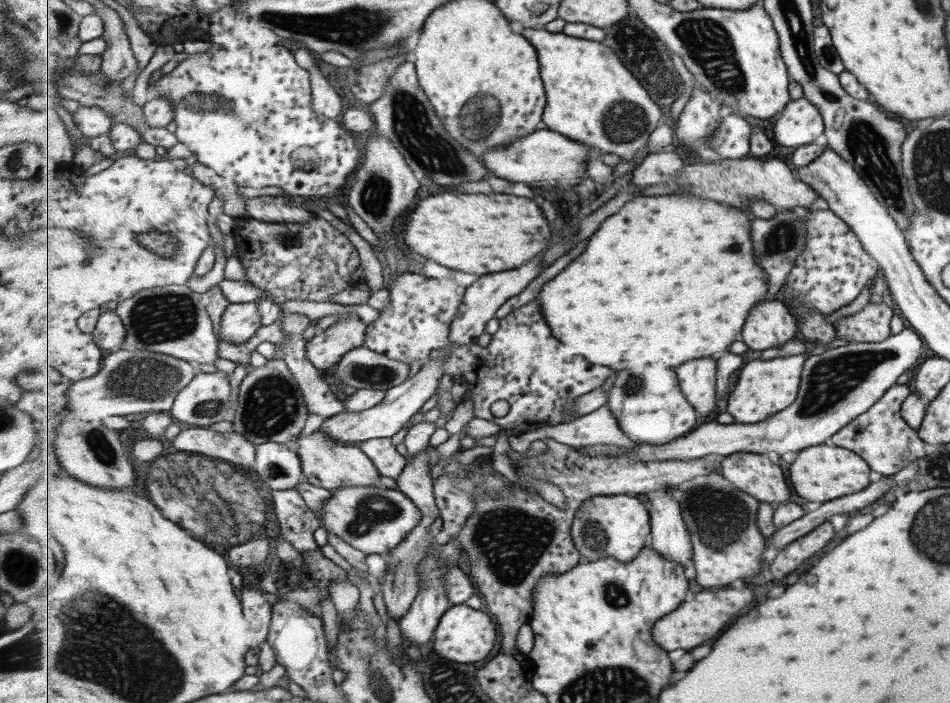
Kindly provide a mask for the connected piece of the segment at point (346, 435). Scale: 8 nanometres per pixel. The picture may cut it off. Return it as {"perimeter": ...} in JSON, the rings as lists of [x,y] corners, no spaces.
{"perimeter":[[[439,349],[431,352],[431,360],[421,370],[407,379],[403,384],[389,388],[385,394],[384,402],[363,411],[343,411],[331,418],[325,419],[321,427],[325,430],[325,434],[329,434],[329,438],[345,442],[347,446],[359,445],[365,440],[372,438],[391,438],[395,436],[416,412],[423,408],[423,404],[427,404],[439,390],[441,380],[445,376],[445,364],[448,364],[451,349]]]}

